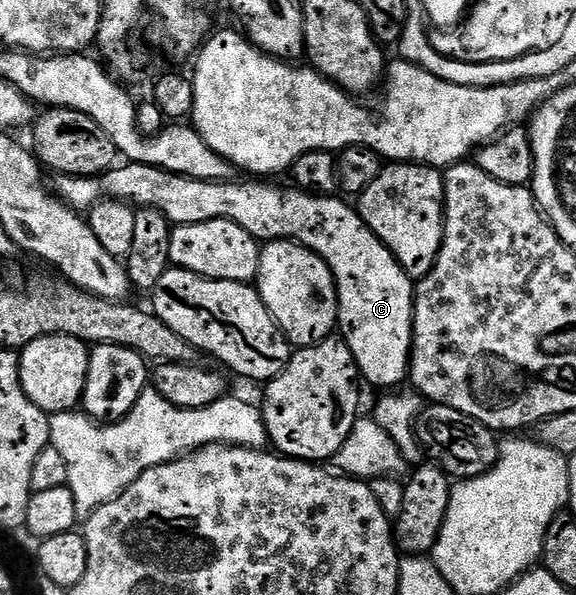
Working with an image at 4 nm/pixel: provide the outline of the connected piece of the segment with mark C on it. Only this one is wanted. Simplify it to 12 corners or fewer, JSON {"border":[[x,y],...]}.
{"border":[[122,164],[59,177],[174,226],[232,220],[319,254],[363,383],[407,381],[415,279],[338,196]]}

